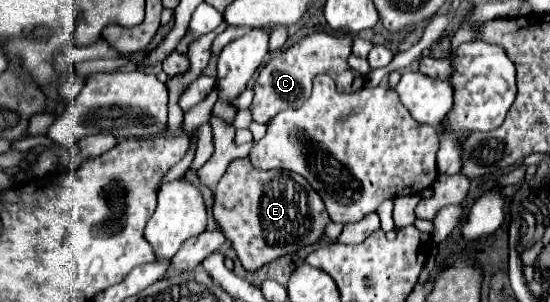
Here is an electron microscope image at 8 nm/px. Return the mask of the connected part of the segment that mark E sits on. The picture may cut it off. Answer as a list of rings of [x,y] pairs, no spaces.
[[[248,157],[232,161],[218,181],[212,213],[246,271],[256,271],[278,257],[318,243],[330,223],[324,201],[302,175],[292,171],[260,171],[254,169]]]

